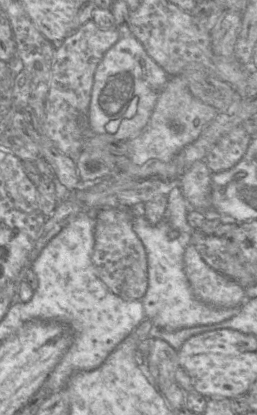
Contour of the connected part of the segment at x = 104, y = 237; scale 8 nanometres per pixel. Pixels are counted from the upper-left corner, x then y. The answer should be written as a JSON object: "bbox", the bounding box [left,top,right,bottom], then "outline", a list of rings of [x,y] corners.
{"bbox":[92,208,148,300],"outline":[[[108,208],[95,214],[92,261],[106,287],[124,300],[142,300],[148,288],[147,254],[133,230],[133,217],[140,210]]]}

